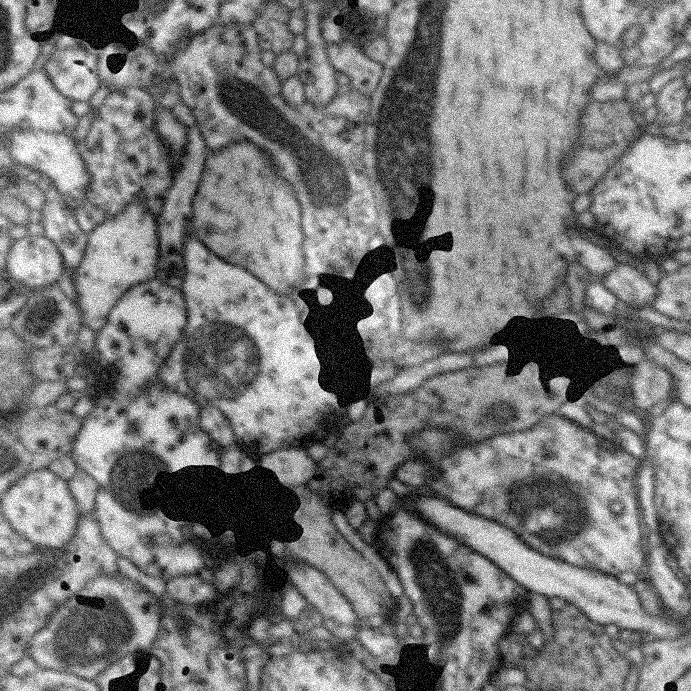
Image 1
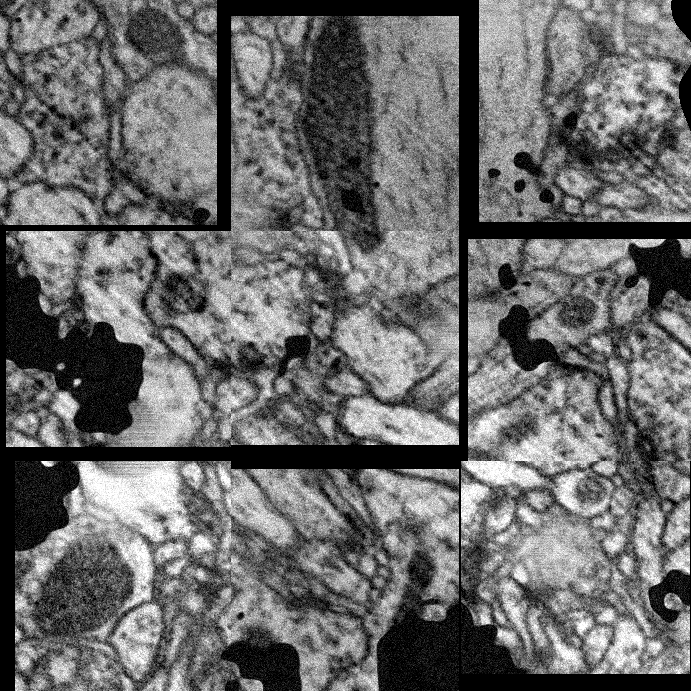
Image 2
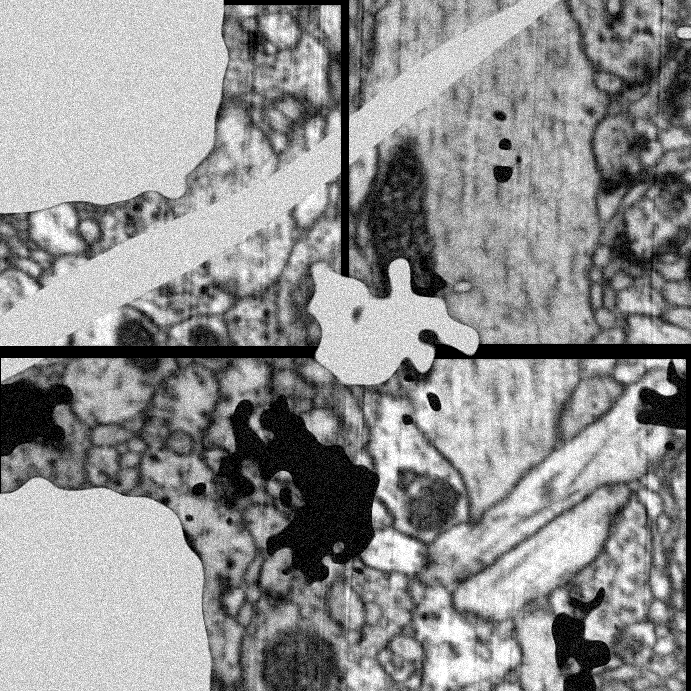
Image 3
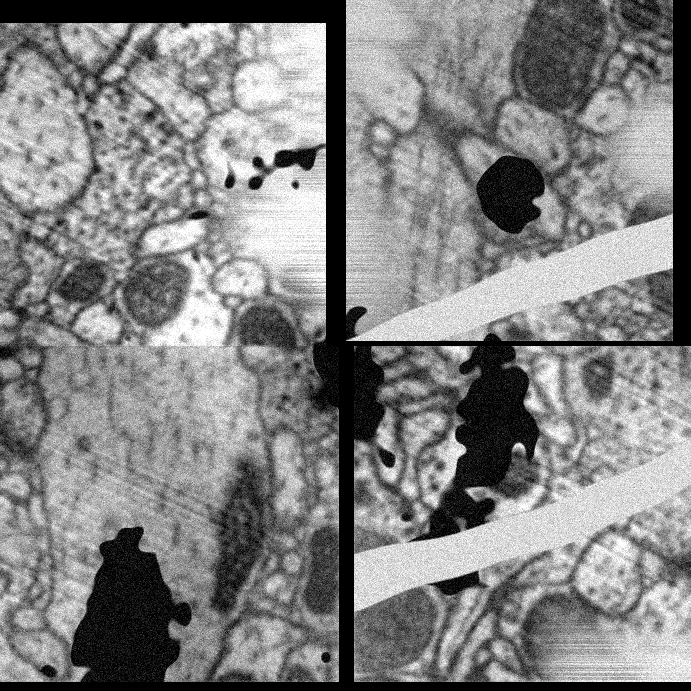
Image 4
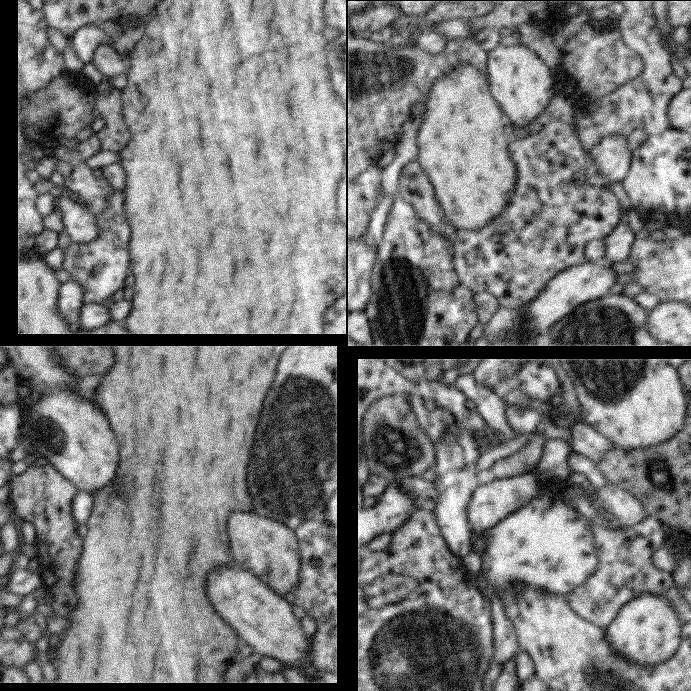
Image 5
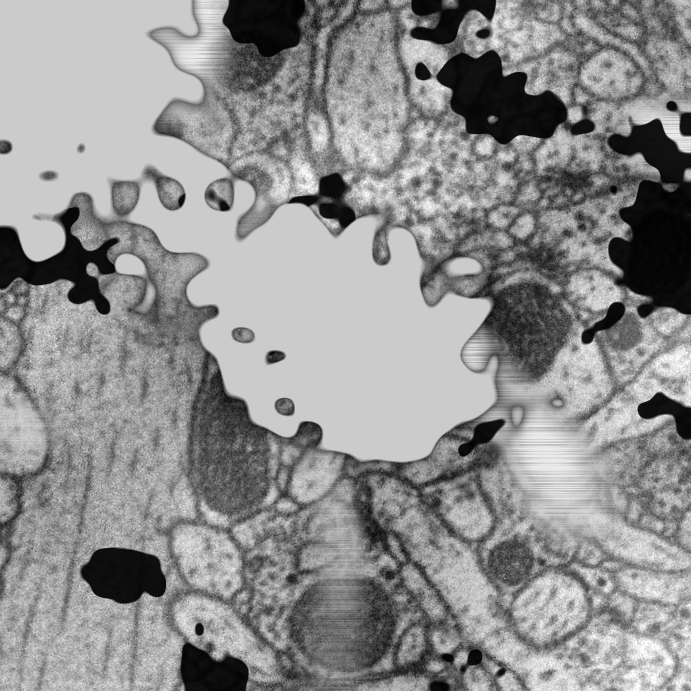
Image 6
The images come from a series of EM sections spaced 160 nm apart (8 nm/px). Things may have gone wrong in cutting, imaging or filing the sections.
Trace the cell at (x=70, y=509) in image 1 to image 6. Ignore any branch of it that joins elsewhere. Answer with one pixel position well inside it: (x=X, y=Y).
(x=554, y=604)

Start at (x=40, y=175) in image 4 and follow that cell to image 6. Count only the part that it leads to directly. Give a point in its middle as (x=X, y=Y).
(x=366, y=103)

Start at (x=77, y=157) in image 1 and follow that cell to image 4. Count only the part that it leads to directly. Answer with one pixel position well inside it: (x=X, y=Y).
(x=162, y=240)

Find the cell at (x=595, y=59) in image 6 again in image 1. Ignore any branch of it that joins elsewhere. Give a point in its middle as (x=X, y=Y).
(x=75, y=73)

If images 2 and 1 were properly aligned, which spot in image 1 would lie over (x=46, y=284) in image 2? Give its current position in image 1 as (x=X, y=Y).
(x=85, y=338)

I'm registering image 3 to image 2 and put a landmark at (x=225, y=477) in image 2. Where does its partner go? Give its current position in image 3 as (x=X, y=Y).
(x=258, y=591)

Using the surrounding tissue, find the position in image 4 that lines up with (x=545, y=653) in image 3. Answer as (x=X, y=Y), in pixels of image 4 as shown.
(x=429, y=214)

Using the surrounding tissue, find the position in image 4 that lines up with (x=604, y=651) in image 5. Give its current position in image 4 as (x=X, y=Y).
(x=564, y=614)

